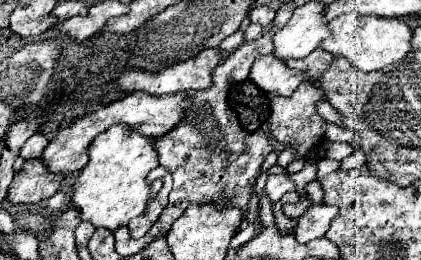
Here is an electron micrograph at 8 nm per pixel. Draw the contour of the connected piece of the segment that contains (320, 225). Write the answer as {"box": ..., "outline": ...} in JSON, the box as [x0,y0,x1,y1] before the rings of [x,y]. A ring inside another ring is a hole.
{"box":[293,204,337,244],"outline":[[[311,204],[307,212],[299,218],[297,228],[293,230],[293,236],[299,244],[307,244],[315,238],[323,238],[331,220],[337,216],[337,208],[329,204]]]}

